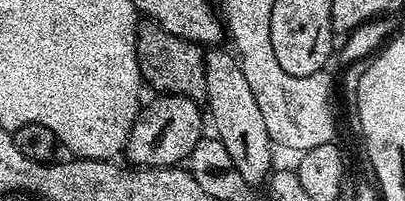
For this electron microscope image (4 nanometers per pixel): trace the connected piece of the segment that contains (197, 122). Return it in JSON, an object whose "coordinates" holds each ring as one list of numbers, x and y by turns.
{"coordinates":[[159,95,155,98,156,101,148,109,146,106,140,112,131,128,131,134,127,136,125,157,135,167,161,169,178,166,188,160,198,141,205,135,205,113,200,102,192,101,188,97,170,95]]}

